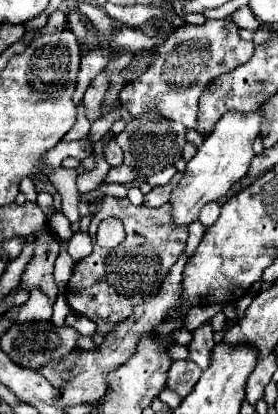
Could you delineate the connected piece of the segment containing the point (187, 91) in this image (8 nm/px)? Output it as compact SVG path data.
M207 19L202 25L185 23L174 29L165 42L155 46L153 62L149 68L133 82L125 84L119 92L119 102L133 114L157 112L165 118L181 122L185 128L197 128L199 98L203 90L219 74L231 72L237 66L251 60L255 44L241 40L239 30L229 20Z

